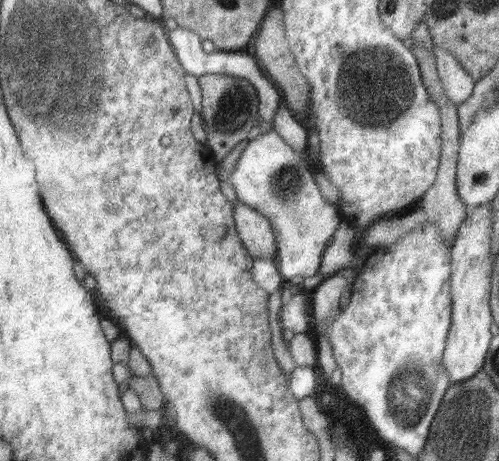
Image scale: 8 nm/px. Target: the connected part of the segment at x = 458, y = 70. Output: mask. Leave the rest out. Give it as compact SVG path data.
M435 43L432 51L443 89L457 107L473 93L476 81L463 69L455 56L441 50Z

